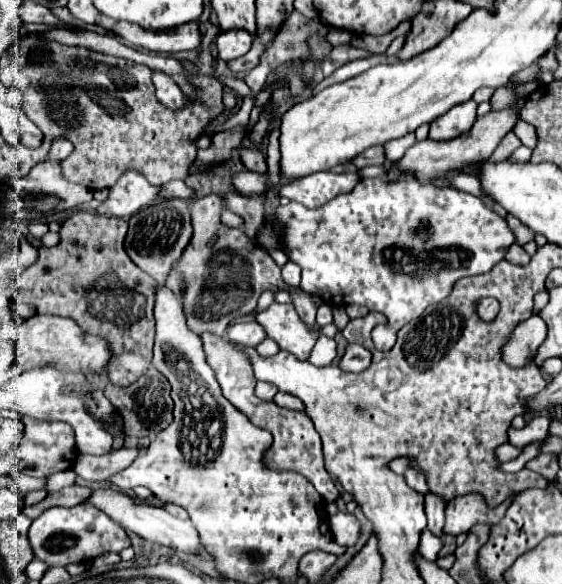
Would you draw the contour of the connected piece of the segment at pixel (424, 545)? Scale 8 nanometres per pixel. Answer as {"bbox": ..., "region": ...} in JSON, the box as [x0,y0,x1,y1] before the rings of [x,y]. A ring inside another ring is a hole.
{"bbox":[419,529,441,561],"region":[[[427,529],[421,533],[421,541],[419,541],[419,549],[421,549],[421,555],[429,561],[437,561],[437,555],[441,551],[441,541],[435,539],[433,533],[429,533]]]}

